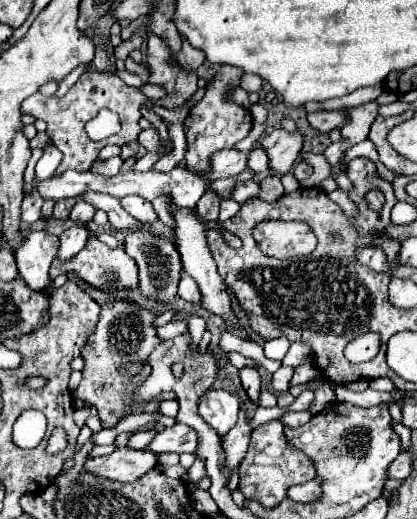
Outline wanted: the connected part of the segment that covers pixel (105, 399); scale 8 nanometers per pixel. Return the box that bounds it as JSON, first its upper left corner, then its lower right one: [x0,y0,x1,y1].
[74,301,162,429]

